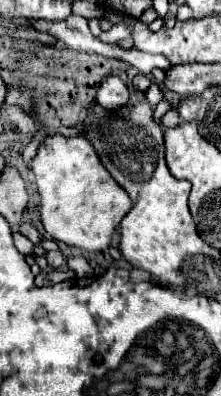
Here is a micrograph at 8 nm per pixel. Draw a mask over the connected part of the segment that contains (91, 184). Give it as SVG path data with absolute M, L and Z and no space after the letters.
M48 136L32 160L32 170L36 174L44 230L54 240L86 252L106 250L112 234L132 208L132 200L104 168L94 146L84 136Z

